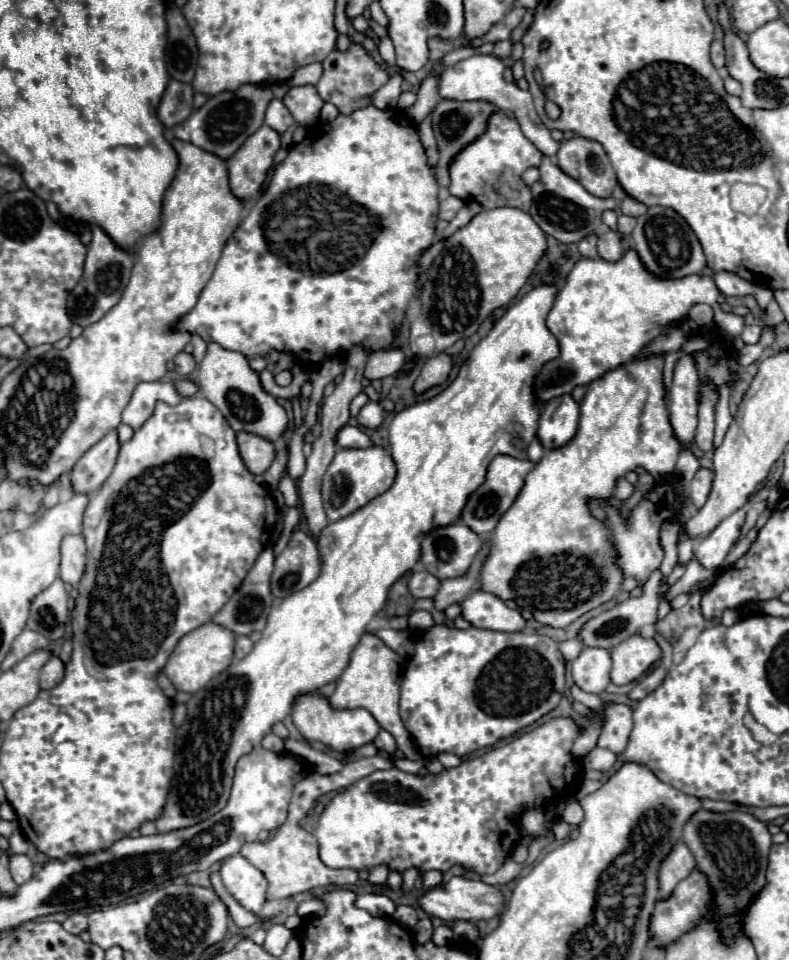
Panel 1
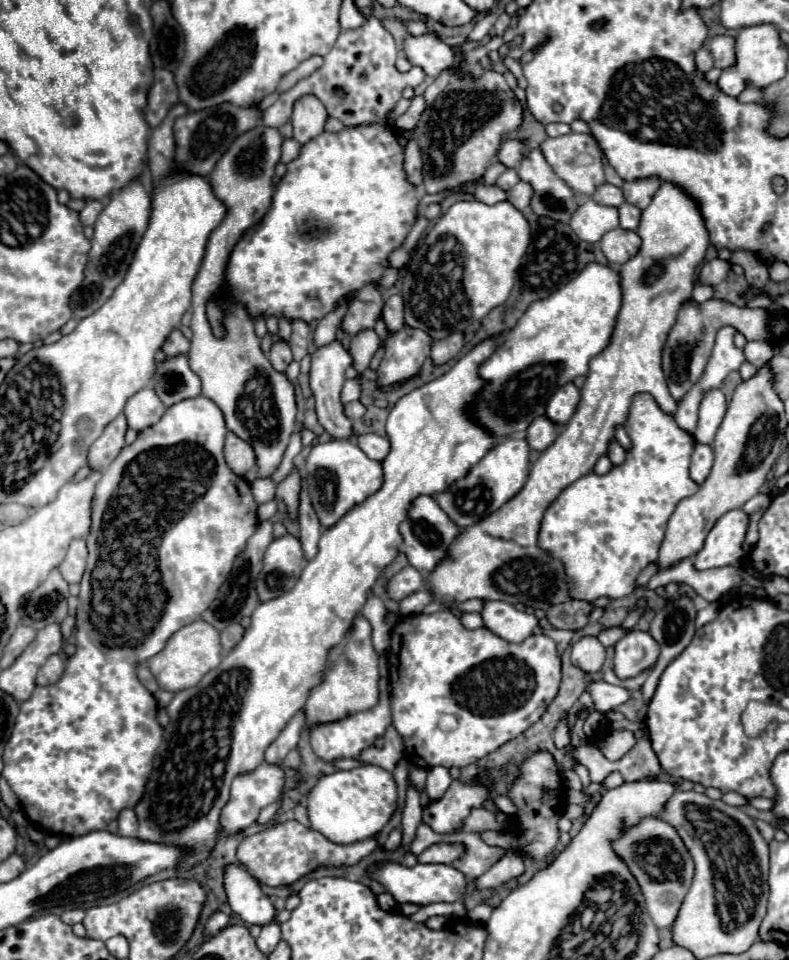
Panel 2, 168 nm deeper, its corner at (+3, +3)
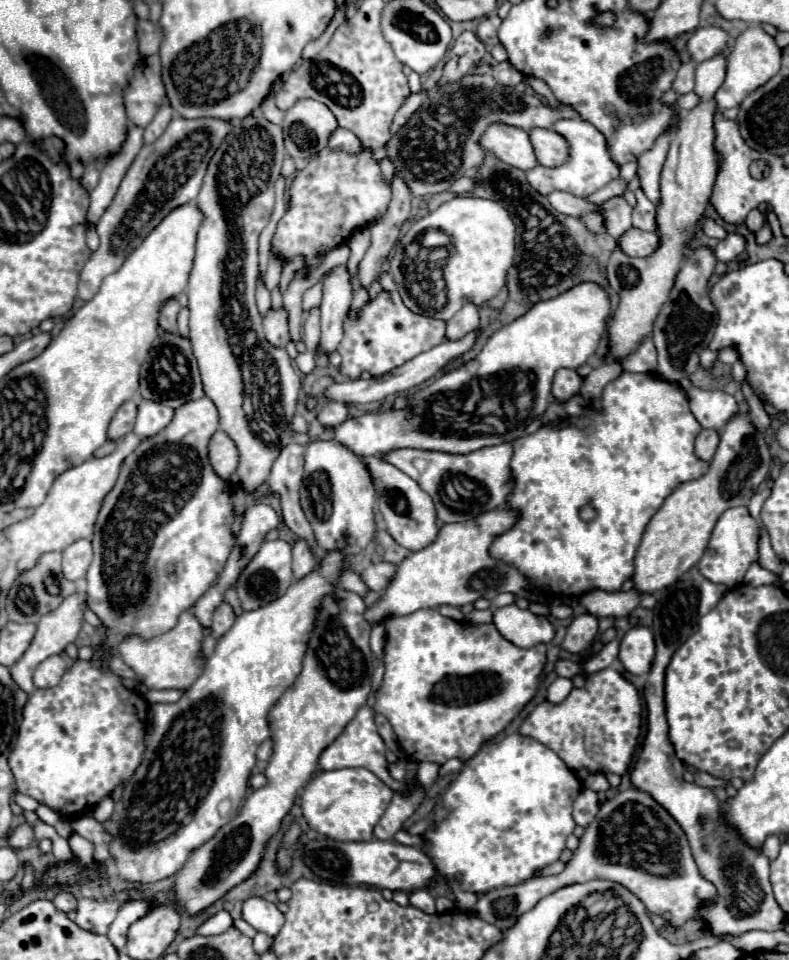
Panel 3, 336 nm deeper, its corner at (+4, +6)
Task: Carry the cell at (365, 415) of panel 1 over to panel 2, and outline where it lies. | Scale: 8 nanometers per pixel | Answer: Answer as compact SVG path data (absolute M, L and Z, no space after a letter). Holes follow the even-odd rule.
M351 401L351 403L347 403L345 405L345 415L351 419L351 421L355 421L355 419L361 419L363 415L365 415L365 405L361 403L361 401Z

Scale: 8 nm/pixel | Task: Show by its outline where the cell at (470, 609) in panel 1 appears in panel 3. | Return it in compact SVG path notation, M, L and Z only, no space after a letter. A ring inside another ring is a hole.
M516 604L496 608L494 624L504 638L520 648L532 648L536 644L548 644L554 638L554 628L546 616L536 616L530 610L522 610Z

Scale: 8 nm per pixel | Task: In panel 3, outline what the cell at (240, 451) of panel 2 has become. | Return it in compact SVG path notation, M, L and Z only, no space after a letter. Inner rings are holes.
M222 430L212 434L212 438L210 438L208 460L210 460L212 470L216 470L216 474L220 478L224 478L224 480L228 480L236 472L236 468L238 468L236 444Z

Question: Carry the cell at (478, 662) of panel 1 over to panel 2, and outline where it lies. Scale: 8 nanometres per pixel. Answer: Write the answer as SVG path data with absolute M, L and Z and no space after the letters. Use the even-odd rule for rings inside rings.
M451 611L401 619L393 627L389 661L393 727L403 737L405 759L423 769L437 765L465 767L515 739L545 713L561 683L561 659L555 641L547 635L533 633L521 643L511 643L487 627L465 629Z

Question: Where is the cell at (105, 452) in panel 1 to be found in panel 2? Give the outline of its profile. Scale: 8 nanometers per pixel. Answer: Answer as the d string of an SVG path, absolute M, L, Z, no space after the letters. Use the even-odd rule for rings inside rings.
M119 415L105 427L103 435L89 447L87 463L93 471L105 469L119 455L121 447L125 445L125 431L127 431L127 421L123 415Z

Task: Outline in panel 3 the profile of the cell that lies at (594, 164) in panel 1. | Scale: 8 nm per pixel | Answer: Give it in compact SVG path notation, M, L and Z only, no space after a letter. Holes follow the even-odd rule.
M532 128L528 134L530 134L530 142L532 142L538 164L560 166L566 162L568 144L560 134L548 128Z

